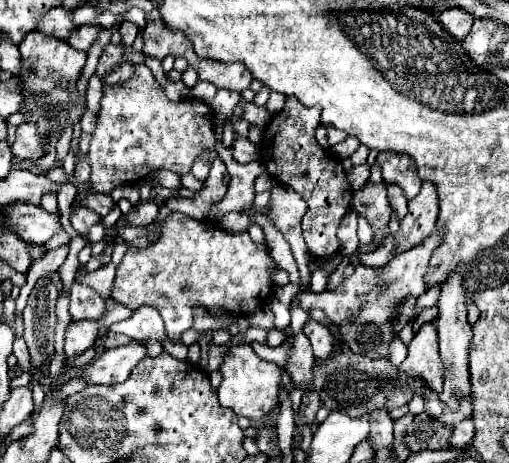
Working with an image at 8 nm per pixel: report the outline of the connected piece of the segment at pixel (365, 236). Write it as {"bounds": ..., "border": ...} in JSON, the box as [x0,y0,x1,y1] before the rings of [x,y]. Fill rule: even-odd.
{"bounds":[358,216,372,244],"border":[[[363,216],[358,217],[358,240],[360,244],[370,244],[372,242],[372,230],[370,230],[370,224]]]}

